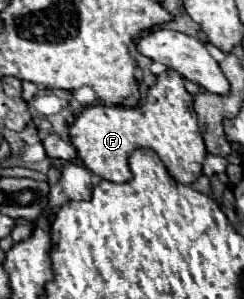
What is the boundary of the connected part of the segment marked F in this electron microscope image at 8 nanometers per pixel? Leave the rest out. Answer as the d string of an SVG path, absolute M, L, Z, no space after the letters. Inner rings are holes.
M171 69L157 75L155 83L147 91L143 105L107 107L103 103L97 103L85 107L69 127L69 137L73 147L77 149L79 159L89 171L115 183L129 181L127 159L139 147L153 149L167 167L169 175L183 185L193 183L201 175L201 163L207 155L197 127L197 115L193 111L191 95L183 87L183 77Z

